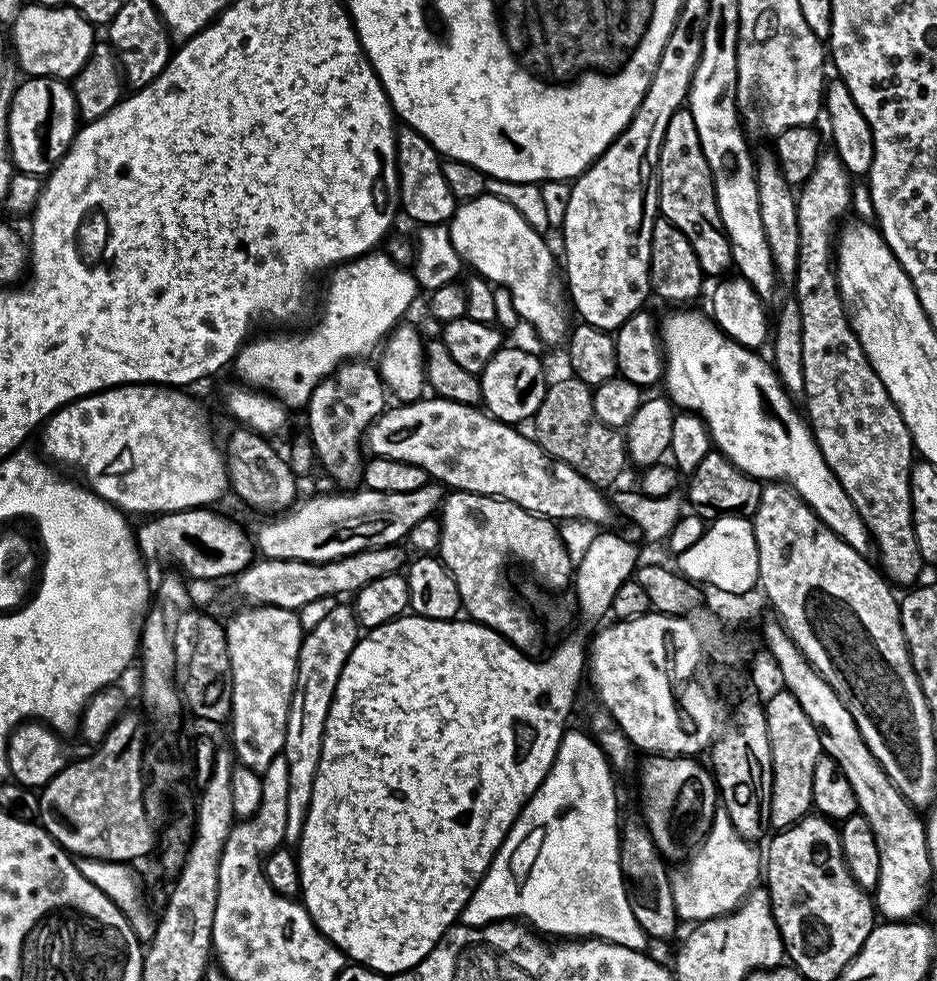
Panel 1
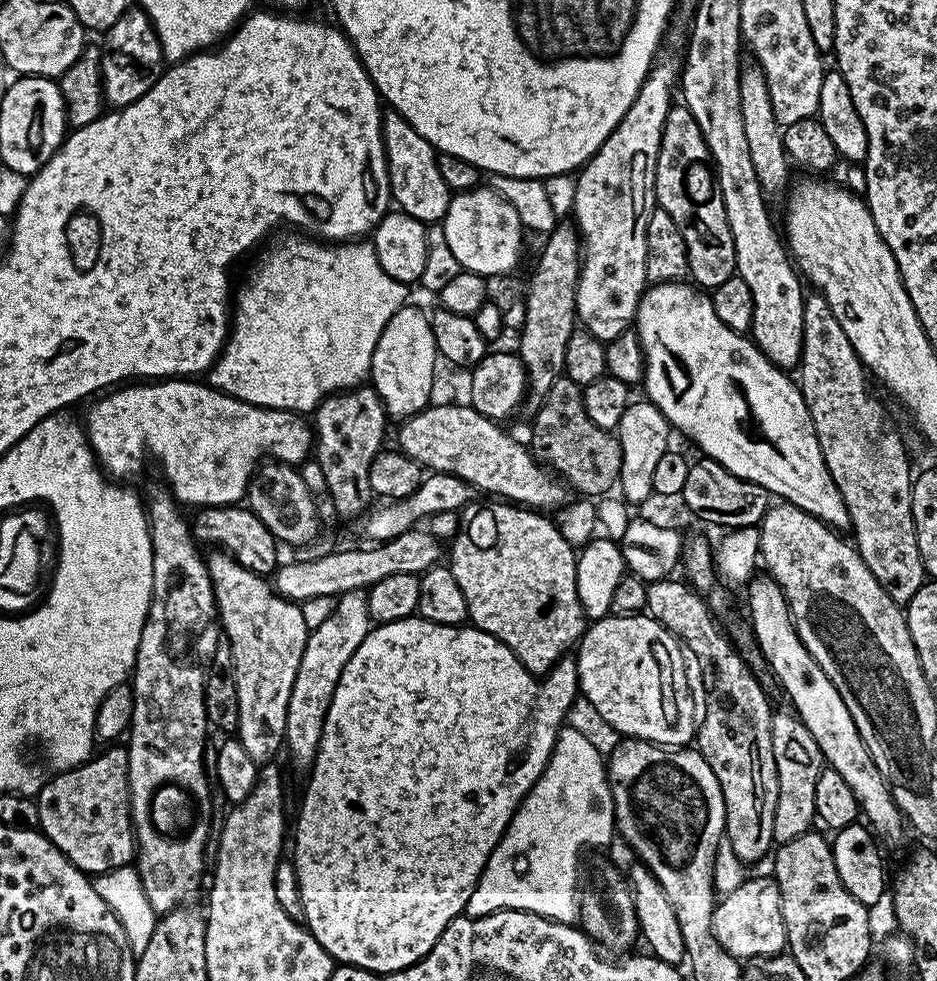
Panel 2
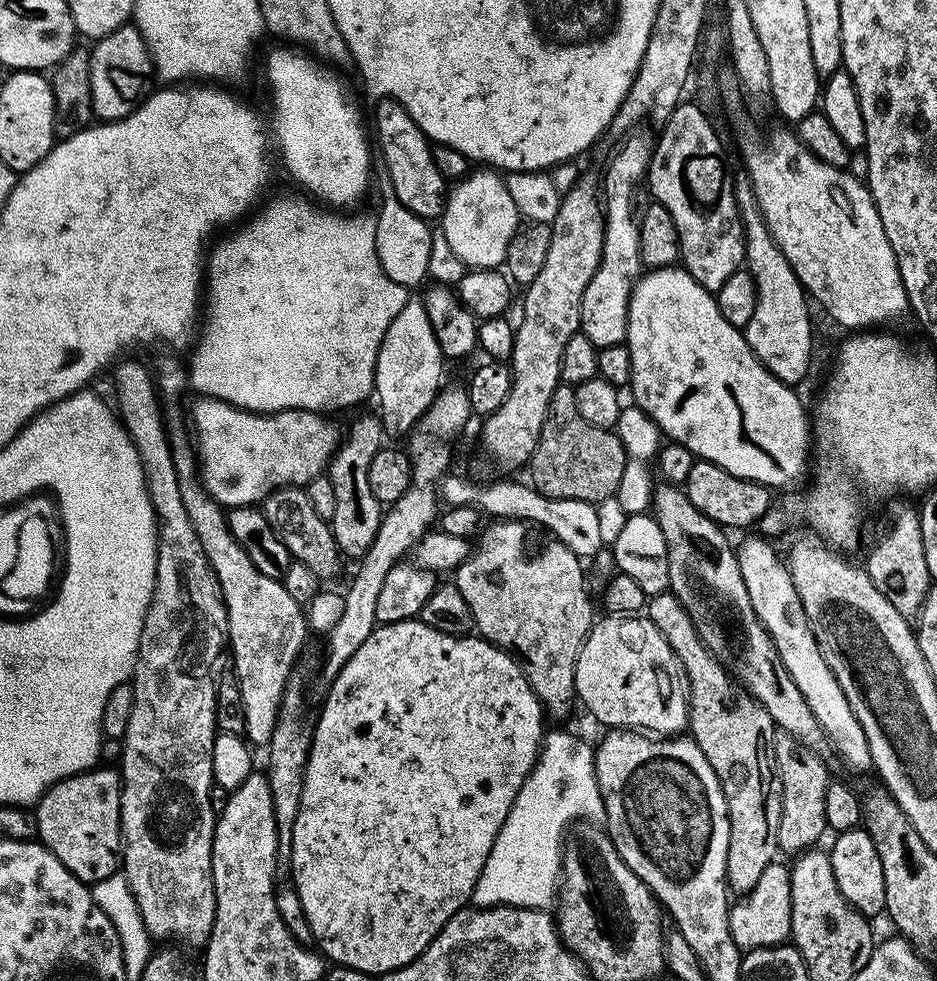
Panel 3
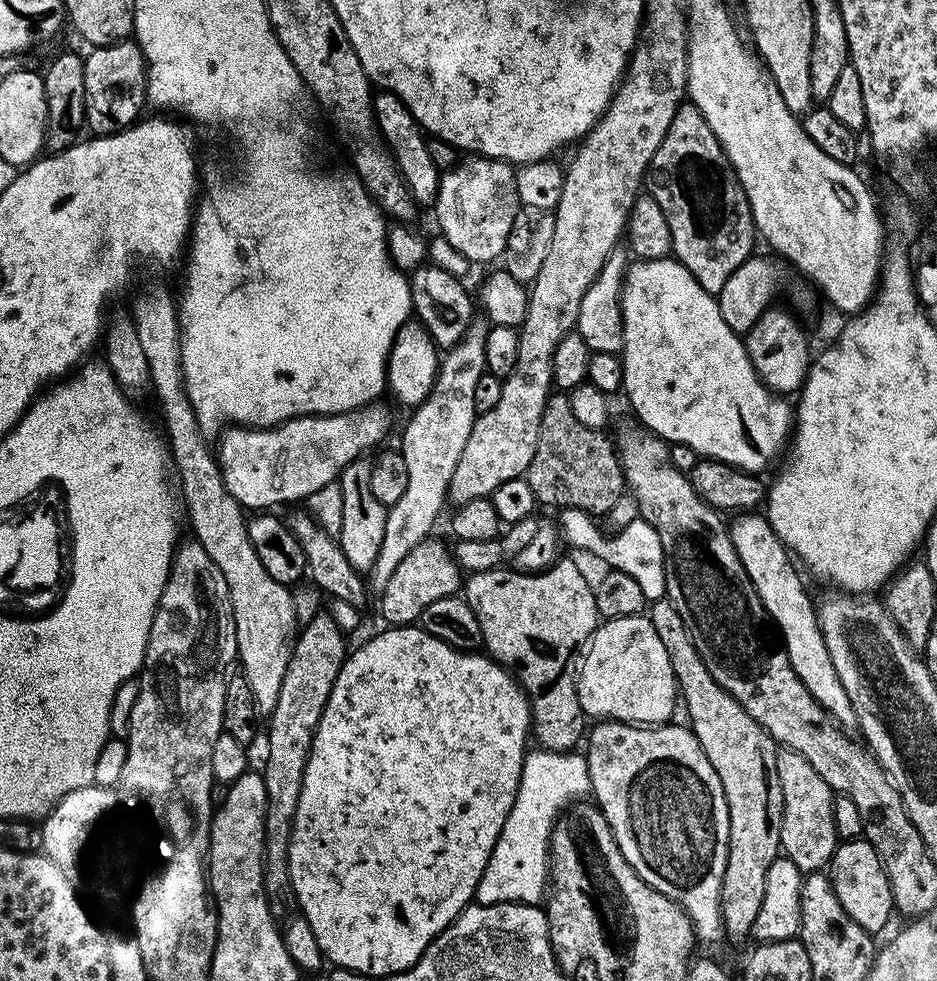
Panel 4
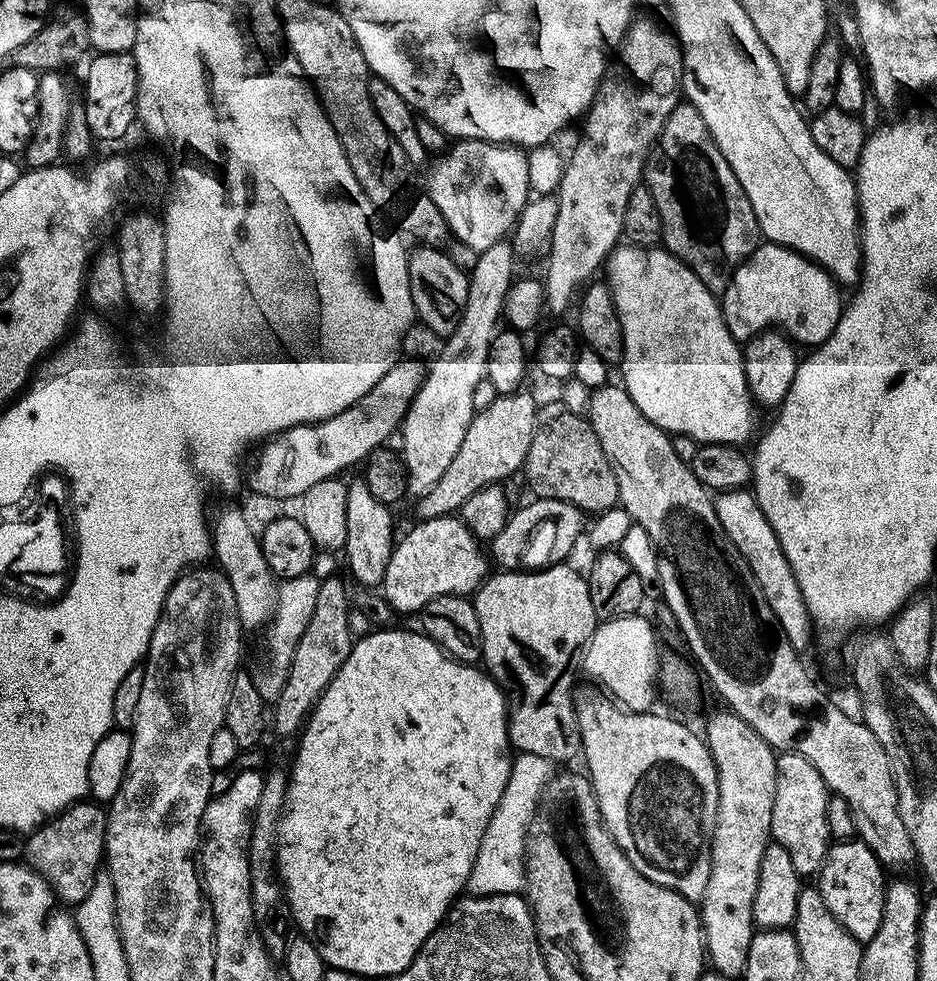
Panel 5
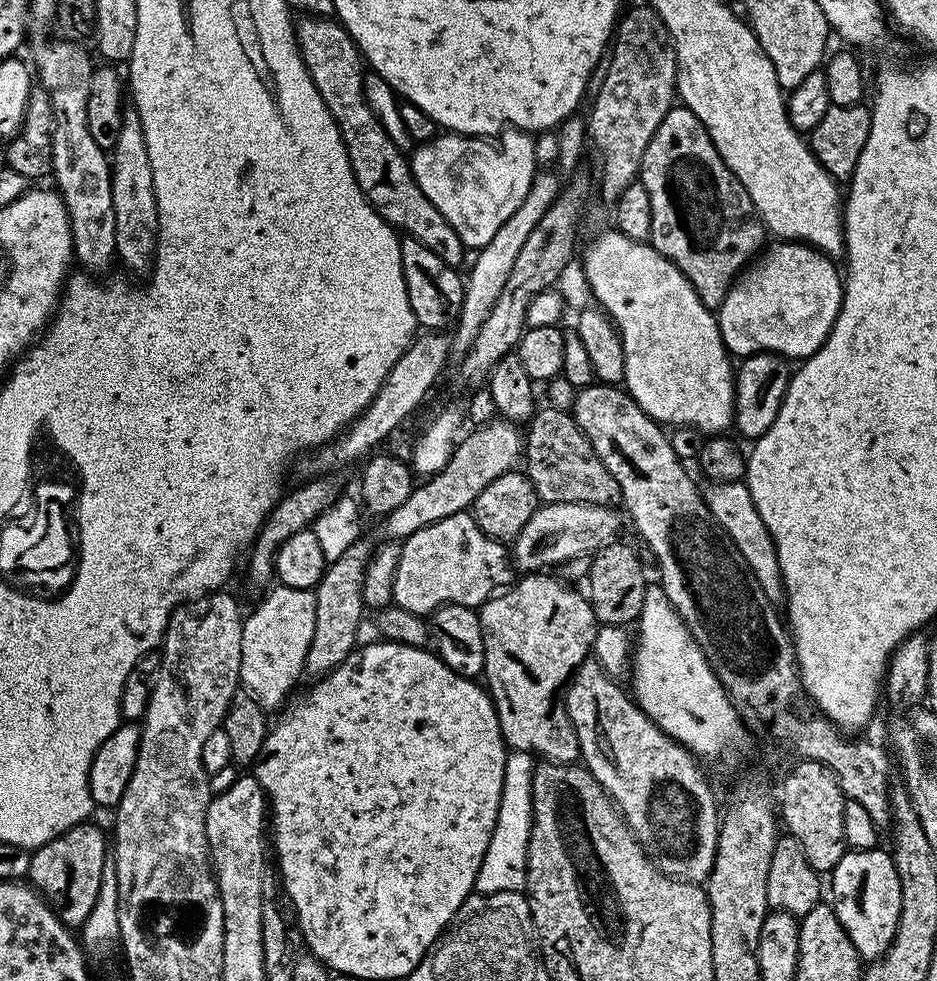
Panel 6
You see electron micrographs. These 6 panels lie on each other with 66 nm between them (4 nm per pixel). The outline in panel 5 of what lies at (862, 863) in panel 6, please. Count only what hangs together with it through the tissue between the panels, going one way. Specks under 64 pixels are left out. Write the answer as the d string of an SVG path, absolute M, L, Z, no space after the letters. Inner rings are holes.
M848 838L843 842L833 843L828 849L828 858L824 861L822 869L824 901L830 906L830 910L834 910L834 914L838 914L838 922L842 922L844 929L854 938L856 945L862 950L871 950L877 947L892 917L892 911L884 905L886 895L884 875L886 875L884 865L859 839Z

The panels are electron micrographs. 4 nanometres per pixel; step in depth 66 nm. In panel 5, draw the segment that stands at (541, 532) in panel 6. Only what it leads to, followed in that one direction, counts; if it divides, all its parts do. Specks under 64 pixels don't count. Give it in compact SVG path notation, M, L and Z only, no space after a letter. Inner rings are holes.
M537 497L530 501L532 503L518 509L516 509L509 515L509 519L507 523L504 524L504 528L502 531L495 536L495 538L490 542L489 545L489 553L491 559L496 563L496 561L500 564L498 565L501 569L507 571L515 571L521 567L521 560L528 548L528 542L531 540L536 529L542 526L552 526L552 534L550 536L550 542L548 544L548 556L549 561L551 563L561 563L565 561L568 557L566 557L574 548L576 544L576 540L585 533L586 530L586 516L585 513L581 511L580 508L575 507L572 503L562 502L561 499L542 499Z

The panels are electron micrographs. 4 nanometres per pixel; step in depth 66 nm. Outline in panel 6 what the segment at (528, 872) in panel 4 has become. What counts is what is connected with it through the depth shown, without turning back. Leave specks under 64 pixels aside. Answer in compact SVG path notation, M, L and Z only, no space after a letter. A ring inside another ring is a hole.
M530 752L508 753L502 798L498 806L498 822L476 875L477 893L519 892L525 887L528 878L528 836L532 828L532 760L534 756Z

